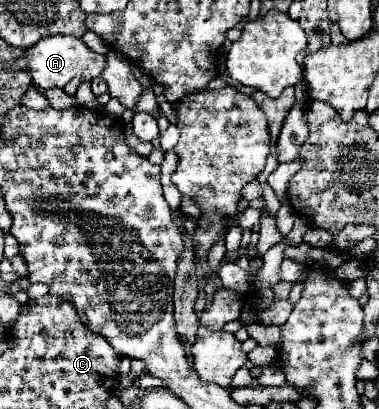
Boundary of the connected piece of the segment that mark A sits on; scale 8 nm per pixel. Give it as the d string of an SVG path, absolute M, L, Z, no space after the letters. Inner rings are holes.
M46 36L28 48L28 56L18 60L16 68L30 70L32 82L40 88L64 88L74 76L80 76L84 82L92 82L104 70L104 56L92 52L76 36Z

